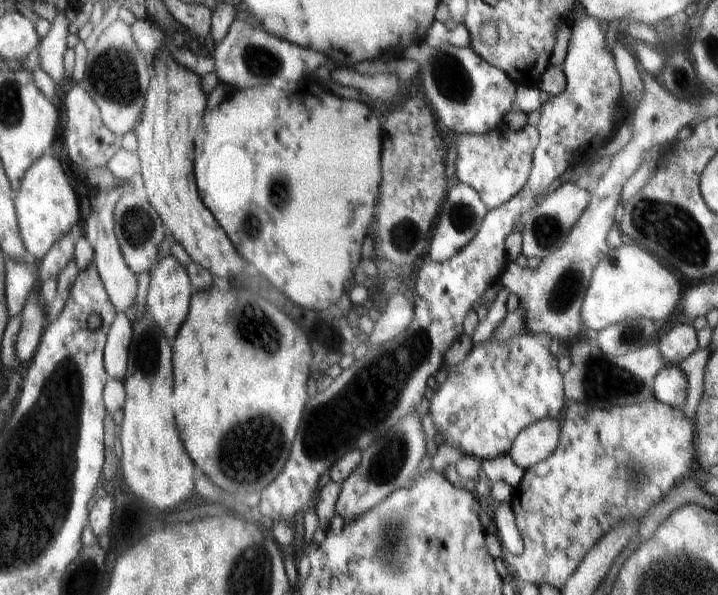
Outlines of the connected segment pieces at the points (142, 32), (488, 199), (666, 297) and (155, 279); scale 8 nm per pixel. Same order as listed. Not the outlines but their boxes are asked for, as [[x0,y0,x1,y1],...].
[[131,19,166,77],[449,124,539,209],[581,244,682,332],[144,256,193,344]]

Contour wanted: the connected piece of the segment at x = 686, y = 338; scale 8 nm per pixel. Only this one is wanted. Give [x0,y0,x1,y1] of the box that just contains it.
[657,324,699,365]

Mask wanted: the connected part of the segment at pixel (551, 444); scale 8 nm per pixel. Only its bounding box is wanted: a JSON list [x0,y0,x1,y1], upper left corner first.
[510,419,560,470]

